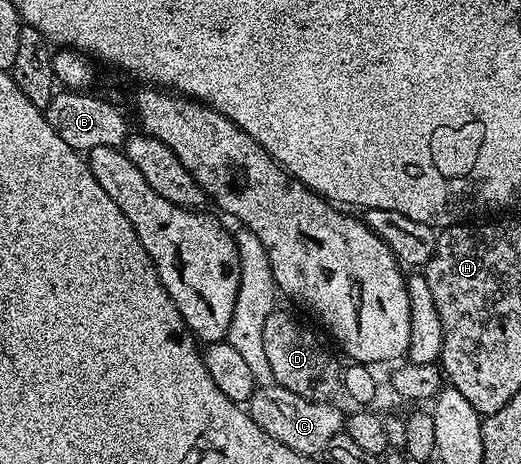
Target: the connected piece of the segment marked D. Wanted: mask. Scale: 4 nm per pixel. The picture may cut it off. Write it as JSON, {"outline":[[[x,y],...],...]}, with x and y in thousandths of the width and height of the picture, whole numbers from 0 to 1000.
{"outline":[[[532,668],[511,685],[503,746],[511,750],[511,780],[518,780],[524,821],[557,841],[557,849],[572,849],[589,862],[630,862],[635,845],[655,834],[655,787],[645,787],[643,772],[614,744],[612,728],[557,675]]]}

